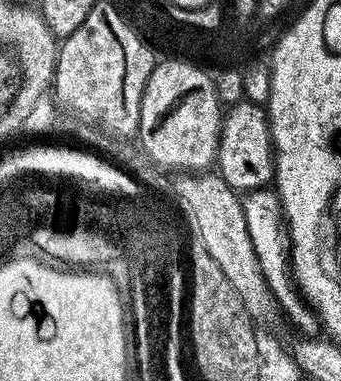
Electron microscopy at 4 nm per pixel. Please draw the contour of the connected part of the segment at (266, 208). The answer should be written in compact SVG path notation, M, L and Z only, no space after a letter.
M265 187L244 193L241 198L241 204L245 222L247 222L247 230L262 274L264 274L269 286L275 282L275 285L270 288L275 301L279 305L280 311L282 313L287 312L287 316L293 322L294 326L303 332L302 335L314 335L316 333L314 331L316 329L319 330L321 325L318 315L312 310L311 306L303 303L302 295L296 289L291 277L291 270L285 254L285 248L287 252L289 241L288 233L285 229L284 210L281 206L281 199L278 198L274 189Z

